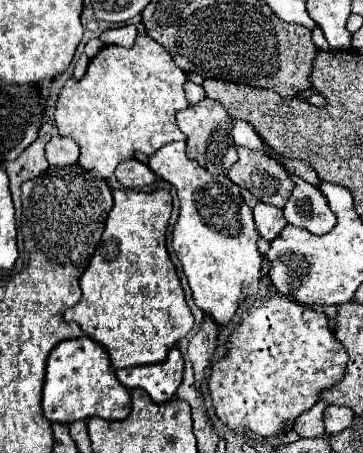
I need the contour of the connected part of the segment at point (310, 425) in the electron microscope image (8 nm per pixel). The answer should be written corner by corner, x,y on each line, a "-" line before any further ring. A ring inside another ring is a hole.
318,401
310,411
306,411
304,415
300,415
294,423
294,431
300,435
300,437
320,437
320,435
326,435
324,433
324,423
322,423
322,415
324,415
324,409
328,405

